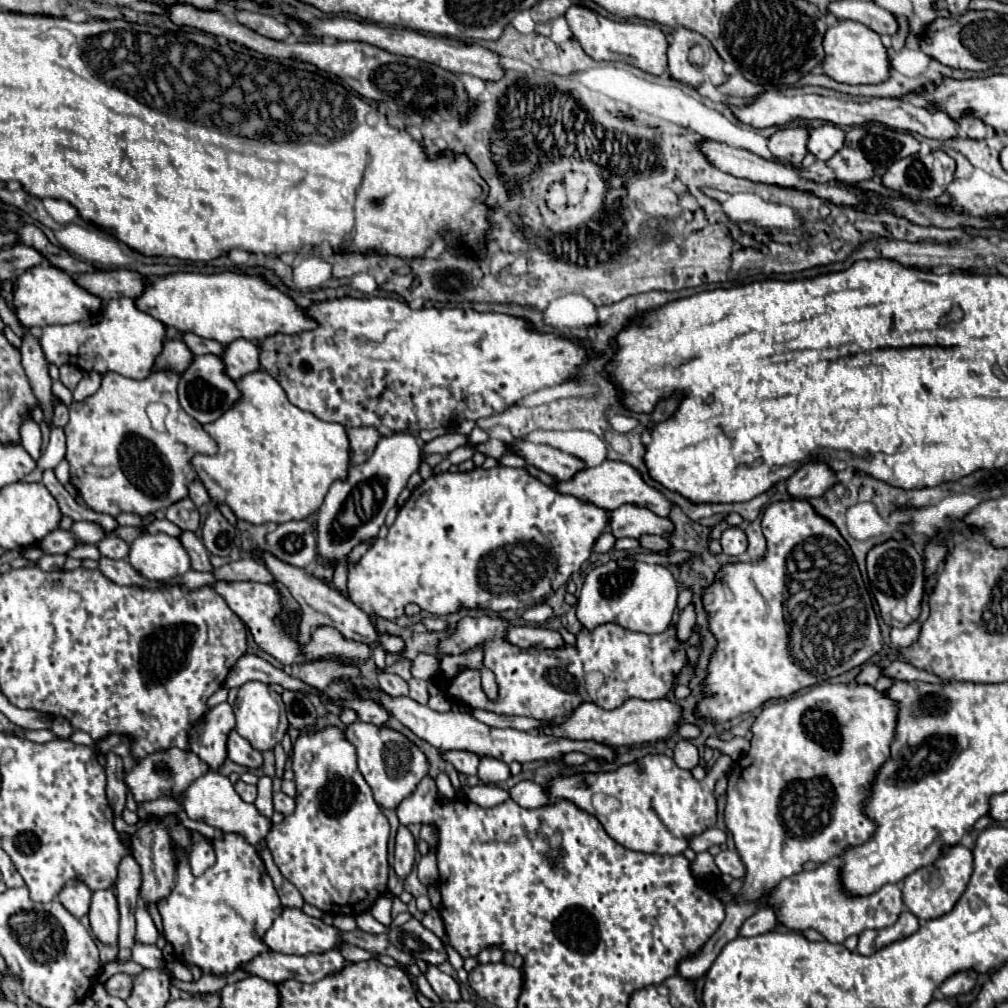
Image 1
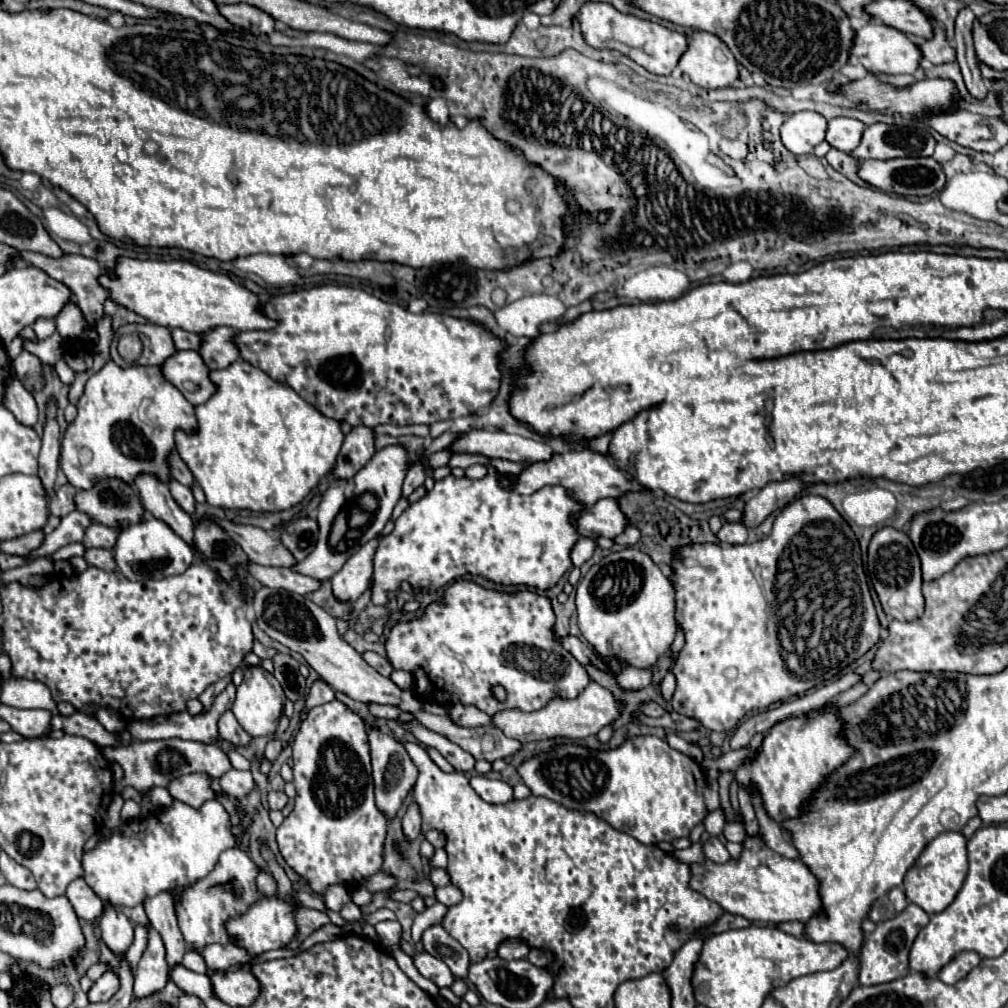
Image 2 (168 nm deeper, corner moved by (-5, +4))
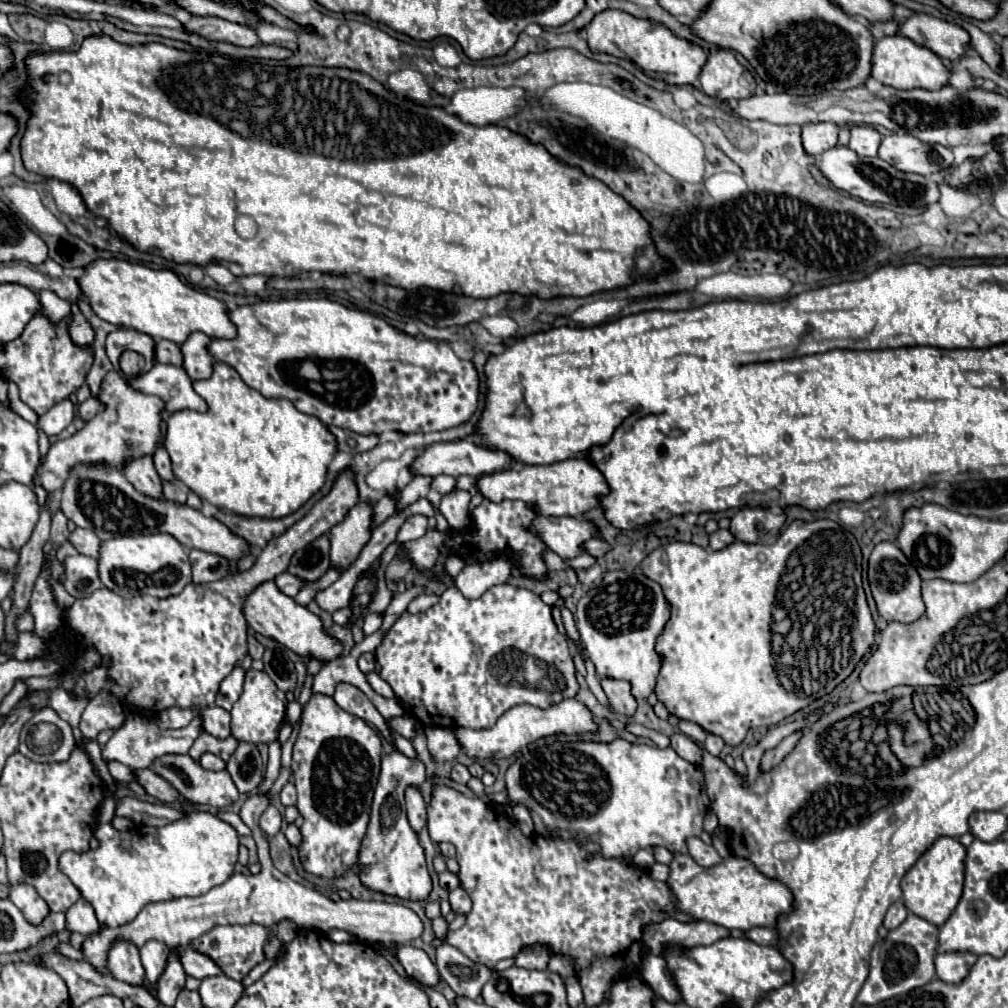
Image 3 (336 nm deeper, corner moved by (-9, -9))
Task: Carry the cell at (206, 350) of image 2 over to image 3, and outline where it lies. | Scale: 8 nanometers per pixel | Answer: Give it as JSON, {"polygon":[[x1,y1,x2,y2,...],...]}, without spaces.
{"polygon":[[195,332,187,338,185,344,181,344,185,356,185,370,193,380,207,380,213,374,215,358,209,356,209,340,211,338,203,332]]}

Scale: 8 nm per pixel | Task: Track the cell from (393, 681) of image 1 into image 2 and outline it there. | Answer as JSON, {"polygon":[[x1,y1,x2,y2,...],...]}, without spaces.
{"polygon":[[363,651,361,655,363,655,365,663,369,663,377,673,381,673,381,675,385,675,385,677,389,677,389,675,391,675,393,667,391,667,391,663,389,663,385,657,381,657,381,655,373,653,373,651]]}

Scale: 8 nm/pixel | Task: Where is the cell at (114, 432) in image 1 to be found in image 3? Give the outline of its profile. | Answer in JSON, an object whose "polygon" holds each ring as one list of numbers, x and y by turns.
{"polygon":[[107,372,99,394,101,404,105,404,105,412,99,412,93,420,89,420,79,432,75,432,67,440,53,442,45,462,37,470,37,478,33,484,41,484,47,492,61,490,69,472,77,464,105,464,121,470,121,464,129,460,129,456,153,456,153,452,163,444,161,422,165,404,157,400,157,396,145,396,143,392,133,392,125,378,117,372]]}

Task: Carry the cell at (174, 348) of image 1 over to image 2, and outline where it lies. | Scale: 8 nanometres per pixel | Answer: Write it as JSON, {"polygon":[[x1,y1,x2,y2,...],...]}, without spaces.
{"polygon":[[129,323,129,325,115,329,113,343,111,343,111,359,119,367,125,367,127,363,117,353,117,341,119,341,121,335,127,335,127,333,135,333,143,341,143,355,139,357,137,365,161,365,169,355,175,353,173,351,173,339,169,339,167,327,157,327,157,325,151,325,151,323,145,323,145,325]]}

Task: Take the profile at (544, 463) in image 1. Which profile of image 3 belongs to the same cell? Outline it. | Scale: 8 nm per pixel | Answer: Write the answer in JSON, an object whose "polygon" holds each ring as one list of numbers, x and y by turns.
{"polygon":[[455,440,455,442,447,442,447,444,431,444,425,448,423,456,419,456,417,460,413,460,411,464,411,472,423,474,423,476,439,476,439,474,449,474,449,476,461,476,461,474,469,474,469,476,487,476,493,472,501,472,505,468,511,468,515,464,515,460,501,450,491,450,485,446,475,446,469,440]]}

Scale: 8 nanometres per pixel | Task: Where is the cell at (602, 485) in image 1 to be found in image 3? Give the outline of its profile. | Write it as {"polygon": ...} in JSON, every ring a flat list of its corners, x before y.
{"polygon":[[563,460,549,465,511,466,509,470,481,476,477,482,479,492,491,502,523,500,537,508,541,516,581,516,601,504,601,498,609,494,609,484,601,472,589,464,589,460]]}

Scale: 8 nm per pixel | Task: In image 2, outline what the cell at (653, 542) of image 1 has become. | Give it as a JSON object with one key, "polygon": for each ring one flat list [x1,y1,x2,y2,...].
{"polygon":[[627,527,621,535,613,539,613,543,619,547,629,547,629,545,635,545,637,541,639,541,639,531,635,527]]}

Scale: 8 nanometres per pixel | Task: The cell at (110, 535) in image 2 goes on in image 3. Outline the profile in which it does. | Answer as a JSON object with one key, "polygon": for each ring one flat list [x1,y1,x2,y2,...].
{"polygon":[[77,528,73,534,69,534,69,542,75,546,75,550,83,556,97,558,97,552,101,550,101,538,95,532,89,532,85,528]]}

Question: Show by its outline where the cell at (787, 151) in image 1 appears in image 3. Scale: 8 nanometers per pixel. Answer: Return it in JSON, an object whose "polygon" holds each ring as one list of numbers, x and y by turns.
{"polygon":[[817,122,817,124,803,124,801,126,803,148,807,156,819,156,821,152,833,148,837,144,837,124,833,122]]}

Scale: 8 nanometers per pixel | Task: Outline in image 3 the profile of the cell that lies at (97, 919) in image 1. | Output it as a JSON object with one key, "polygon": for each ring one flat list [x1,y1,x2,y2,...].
{"polygon":[[119,940,109,950,107,958,107,970,115,980,127,982,127,984,141,984,145,970,139,960,139,950,133,948,133,944,125,944,125,940]]}

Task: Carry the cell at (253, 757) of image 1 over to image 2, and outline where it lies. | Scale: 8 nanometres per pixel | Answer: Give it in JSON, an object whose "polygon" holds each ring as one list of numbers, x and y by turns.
{"polygon":[[225,711,225,713,219,717,217,727,219,727,219,737,231,741,233,745,247,745,249,739,251,739,251,737,241,729,241,725,237,723,237,719,235,719,235,715,233,715,231,711]]}

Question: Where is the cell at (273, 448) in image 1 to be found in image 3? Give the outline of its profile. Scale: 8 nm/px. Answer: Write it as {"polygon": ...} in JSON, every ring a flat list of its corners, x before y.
{"polygon":[[215,362,211,378,195,382,193,388,207,402,209,410,205,414,191,410,171,414,167,420,165,450,171,456,177,480,189,486,201,500,241,516,285,518,321,490,327,468,337,454,337,438,321,420,299,412,291,400,261,396,261,392,249,388,241,376,223,362]]}

